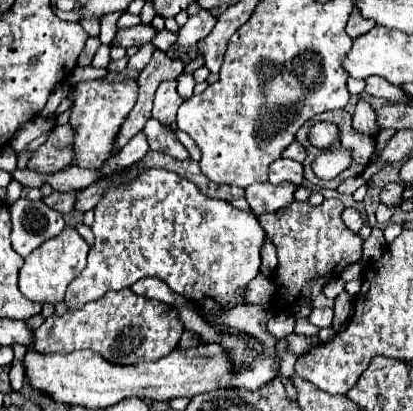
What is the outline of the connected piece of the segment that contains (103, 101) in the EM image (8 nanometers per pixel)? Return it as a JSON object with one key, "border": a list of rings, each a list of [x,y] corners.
{"border":[[[127,78],[123,82],[107,80],[87,80],[73,86],[73,106],[69,124],[73,126],[73,164],[81,168],[101,168],[115,150],[115,138],[137,102],[137,80]]]}

